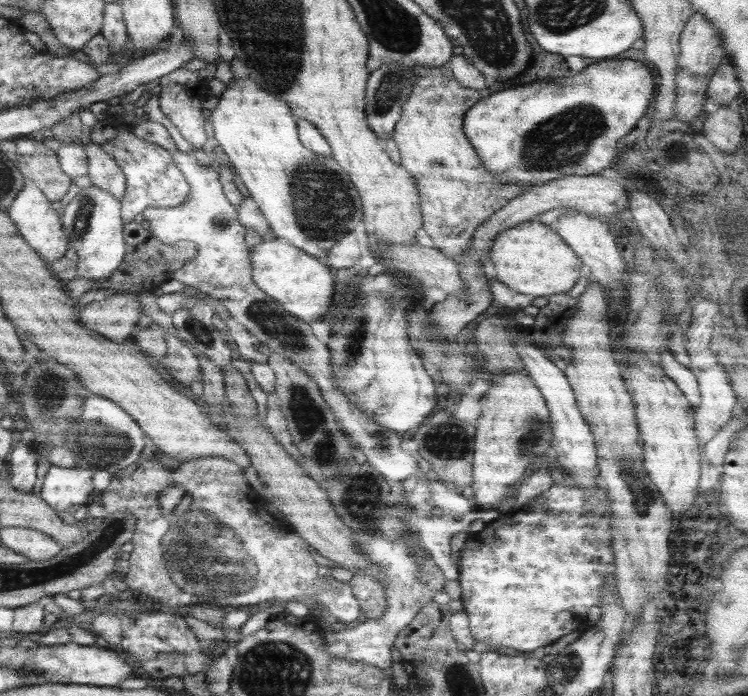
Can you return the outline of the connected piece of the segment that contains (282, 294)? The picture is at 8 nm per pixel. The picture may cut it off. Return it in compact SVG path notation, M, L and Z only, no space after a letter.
M281 239L262 241L250 249L253 281L280 306L311 325L320 321L320 316L328 312L334 295L334 272L310 256Z

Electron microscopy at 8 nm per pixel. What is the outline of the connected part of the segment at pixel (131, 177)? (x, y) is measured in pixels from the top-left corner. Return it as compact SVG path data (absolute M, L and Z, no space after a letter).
M117 122L117 137L100 145L123 170L126 189L121 204L121 220L134 221L135 216L146 208L174 208L182 204L190 194L190 185L178 166L174 164L171 147L164 140L138 138L132 127Z

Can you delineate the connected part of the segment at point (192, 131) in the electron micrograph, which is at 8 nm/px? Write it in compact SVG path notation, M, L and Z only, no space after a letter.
M182 67L159 78L159 85L161 86L161 92L158 95L160 108L164 116L170 120L170 124L178 128L184 140L192 144L194 151L207 148L208 138L204 131L206 119L202 115L201 107L202 100L206 99L209 94L207 81L198 77L198 71L190 71Z

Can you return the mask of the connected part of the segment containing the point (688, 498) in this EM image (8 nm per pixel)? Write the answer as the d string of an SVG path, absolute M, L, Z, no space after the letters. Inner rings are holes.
M668 345L660 349L659 358L664 370L658 364L650 362L647 356L642 356L640 351L629 354L630 366L626 380L632 386L633 400L636 402L637 427L640 428L640 438L644 446L644 470L652 478L667 507L672 512L682 512L690 508L690 504L698 496L698 490L700 494L714 492L718 488L722 472L710 472L708 459L702 455L705 442L698 440L695 433L692 408L696 408L702 401L696 374L676 362L676 358L670 354ZM674 382L678 384L678 388Z

